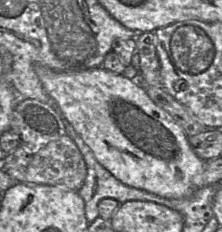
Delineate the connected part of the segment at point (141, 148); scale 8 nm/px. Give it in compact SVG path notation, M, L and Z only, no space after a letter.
M39 65L37 74L64 120L81 136L96 160L120 182L167 199L182 199L195 192L193 178L202 174L205 161L193 151L189 136L182 127L151 100L145 89L102 66L84 71L58 72Z

